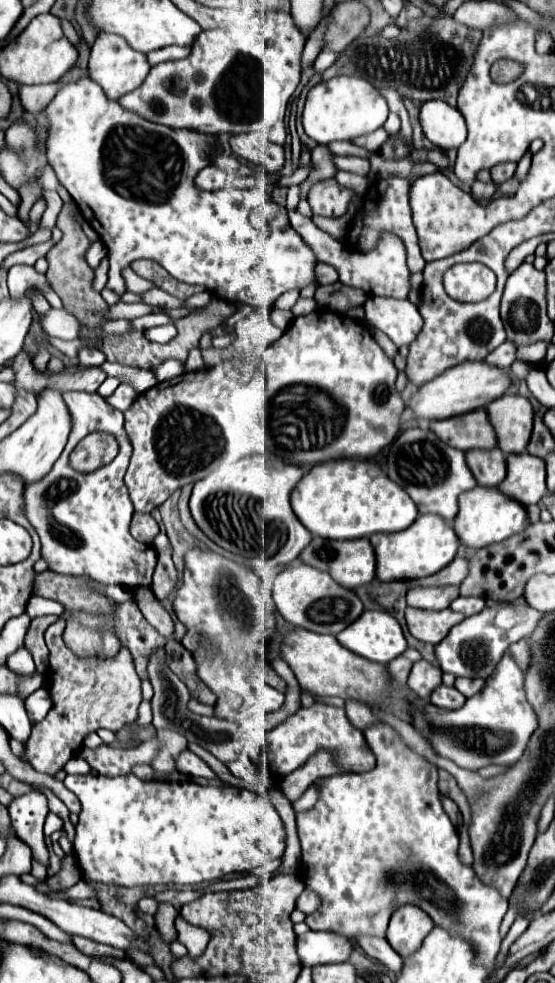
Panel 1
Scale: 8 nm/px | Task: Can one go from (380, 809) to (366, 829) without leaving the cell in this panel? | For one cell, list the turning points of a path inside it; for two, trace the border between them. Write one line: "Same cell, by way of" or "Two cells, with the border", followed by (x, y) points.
Same cell, by way of (372, 820)

